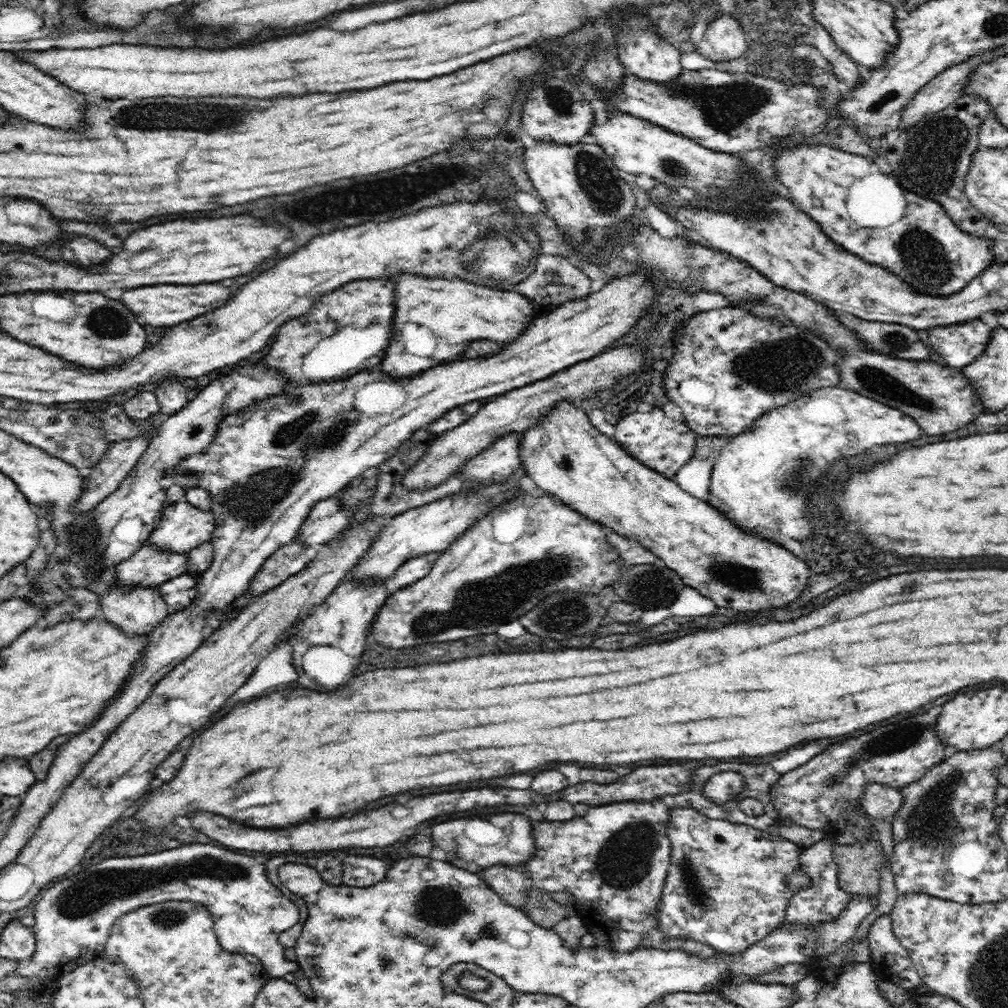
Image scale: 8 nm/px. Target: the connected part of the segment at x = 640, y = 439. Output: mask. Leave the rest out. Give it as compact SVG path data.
M654 408L652 412L634 412L621 418L614 426L614 438L618 440L624 450L634 454L644 465L653 468L666 478L672 479L676 472L686 464L692 456L695 456L694 447L697 442L696 434L682 421L674 421L667 417L660 408Z

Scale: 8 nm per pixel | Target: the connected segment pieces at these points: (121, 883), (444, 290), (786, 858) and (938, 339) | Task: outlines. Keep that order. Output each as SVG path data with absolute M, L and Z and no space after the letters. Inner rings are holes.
M186 844L186 846L174 848L174 850L164 850L164 852L158 852L158 854L134 856L134 858L108 858L108 860L102 860L100 864L96 864L96 866L88 866L86 870L78 872L78 874L76 874L76 876L72 876L72 878L66 878L66 880L61 878L60 880L53 882L52 887L46 887L44 893L42 894L42 898L40 898L40 900L35 905L33 912L33 916L36 920L36 924L34 924L33 927L33 933L35 934L36 939L34 954L26 963L18 964L18 968L15 970L15 974L26 976L26 978L41 978L42 980L47 980L48 983L41 986L39 989L34 990L36 990L39 994L46 994L49 992L52 998L57 980L62 975L70 972L71 970L74 970L76 967L82 966L85 962L93 961L97 956L102 955L111 928L117 922L117 918L120 918L120 916L123 914L132 912L132 910L139 909L141 906L153 905L167 900L192 901L206 906L206 909L210 911L210 917L212 917L212 921L214 922L213 928L215 929L217 939L219 940L219 945L229 953L254 955L256 958L262 961L262 964L264 964L271 978L282 980L284 975L287 975L288 973L295 974L295 972L299 969L297 961L290 961L289 959L286 959L286 956L284 955L285 948L282 946L282 944L278 943L278 935L295 926L299 922L298 918L300 910L290 900L285 898L280 889L278 889L276 886L274 886L274 884L272 884L272 882L270 882L268 875L266 875L266 865L264 865L264 862L256 857L230 852L228 848L220 848L220 846L210 846L210 844Z
M396 274L396 314L394 314L394 336L392 342L386 349L381 363L381 371L389 374L394 380L402 378L412 378L424 370L440 366L452 360L460 360L464 356L464 350L470 342L486 338L486 340L498 340L498 342L508 342L508 340L519 337L520 332L533 320L533 304L528 298L514 291L502 291L487 286L464 282L460 278L428 278L422 274ZM414 326L424 326L434 334L434 344L420 344L414 342L412 338L418 338L410 332L404 332L402 328Z
M690 806L671 809L667 824L667 835L671 842L671 863L664 882L662 896L660 896L660 906L654 912L654 917L658 920L657 927L662 929L666 935L670 935L672 938L696 940L710 945L717 952L737 955L743 953L749 946L752 946L760 939L766 938L773 930L783 925L786 906L788 906L790 898L795 893L786 886L787 882L785 880L789 874L795 873L796 869L800 869L799 856L802 848L796 843L783 839L776 832L764 832L753 826L728 822L723 819L709 819L706 815Z
M974 320L956 326L938 326L936 330L930 330L928 336L932 348L950 368L962 368L986 350L992 328L982 320Z

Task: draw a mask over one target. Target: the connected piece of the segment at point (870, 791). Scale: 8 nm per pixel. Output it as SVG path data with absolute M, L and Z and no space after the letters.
M878 782L864 786L861 806L876 830L881 828L880 823L883 820L891 822L902 803L903 796L900 789Z

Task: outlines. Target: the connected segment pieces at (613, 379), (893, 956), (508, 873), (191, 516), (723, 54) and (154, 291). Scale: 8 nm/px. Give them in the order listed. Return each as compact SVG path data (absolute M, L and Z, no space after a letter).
M621 345L608 349L588 360L577 362L567 369L552 374L551 377L533 382L532 384L515 388L507 393L497 396L471 416L464 424L455 429L444 431L437 435L419 461L406 473L403 485L408 490L426 490L432 486L442 484L448 480L456 470L482 450L486 450L502 434L508 432L524 432L533 427L540 417L548 414L550 410L562 401L589 399L604 390L611 389L623 376L632 374L635 370L642 370L646 355L637 349L637 345Z
M890 914L879 916L872 924L866 938L871 950L872 968L882 981L893 982L906 990L918 988L924 985L922 978L892 928Z
M494 865L481 871L483 879L510 906L522 908L528 902L528 886L524 882L524 866Z
M182 496L162 510L148 543L160 550L182 554L208 542L215 528L216 517L210 510L200 510Z
M724 14L708 24L707 29L696 46L696 52L704 58L716 62L730 62L746 52L748 44L740 23L730 14Z
M200 284L200 286L144 286L136 290L126 290L122 302L150 326L176 326L180 322L192 320L208 310L220 308L228 302L230 292L220 284Z

